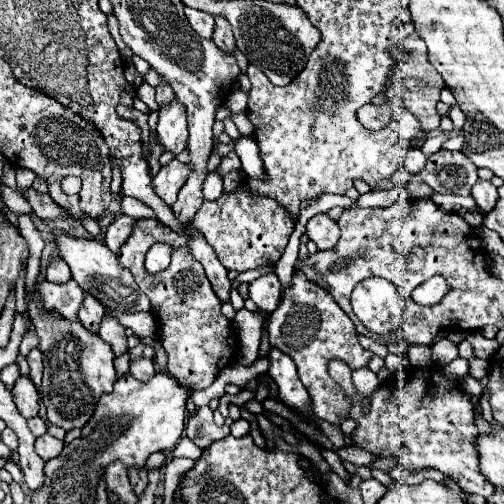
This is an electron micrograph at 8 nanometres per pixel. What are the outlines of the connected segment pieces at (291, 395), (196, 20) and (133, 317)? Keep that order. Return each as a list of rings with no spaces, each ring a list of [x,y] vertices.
[[[273,346],[269,350],[269,374],[277,382],[277,386],[279,386],[279,398],[287,406],[299,408],[301,412],[313,416],[309,412],[311,400],[309,400],[309,394],[307,394],[305,386],[301,384],[301,380],[297,376],[295,362],[287,354],[283,354],[281,350],[277,350]]]
[[[185,8],[185,16],[189,20],[189,24],[193,26],[193,30],[201,36],[201,38],[211,38],[213,28],[215,28],[215,20],[211,14],[195,10],[195,8]]]
[[[109,310],[109,314],[117,316],[117,320],[135,332],[135,336],[153,336],[155,334],[155,318],[151,312],[135,312],[135,314],[121,314]]]

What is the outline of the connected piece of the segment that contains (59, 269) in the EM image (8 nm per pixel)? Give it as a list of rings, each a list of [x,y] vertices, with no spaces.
[[[59,256],[49,258],[49,264],[47,264],[47,272],[45,272],[45,276],[47,276],[49,282],[57,282],[57,284],[63,284],[63,282],[69,282],[69,280],[71,280],[69,266],[67,266],[65,260],[61,260]]]

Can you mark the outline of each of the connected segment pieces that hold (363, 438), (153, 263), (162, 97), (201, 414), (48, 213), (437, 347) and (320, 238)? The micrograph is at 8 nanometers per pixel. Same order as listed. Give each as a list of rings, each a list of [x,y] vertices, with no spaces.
[[[439,366],[421,368],[405,386],[379,386],[371,396],[371,410],[363,414],[361,402],[351,408],[351,418],[357,420],[355,444],[381,458],[395,454],[409,470],[437,468],[445,476],[459,482],[469,494],[489,498],[495,486],[479,472],[479,456],[475,450],[477,426],[473,418],[471,396],[465,394],[455,380],[449,380]]]
[[[157,244],[153,246],[153,250],[147,252],[145,266],[149,268],[149,272],[159,272],[159,270],[165,270],[169,262],[171,262],[171,248],[165,244]]]
[[[161,78],[161,82],[155,86],[155,92],[157,92],[157,104],[163,106],[163,104],[169,104],[169,100],[173,100],[173,88],[169,86],[169,82],[165,78]]]
[[[201,406],[201,408],[197,408],[197,414],[189,418],[185,432],[193,444],[197,444],[199,448],[205,450],[213,442],[229,436],[229,426],[225,426],[225,424],[217,426],[213,420],[213,410],[209,406]]]
[[[27,188],[23,192],[25,200],[29,202],[33,214],[37,214],[39,218],[45,218],[45,220],[55,220],[55,218],[65,218],[65,210],[63,208],[57,208],[57,204],[53,204],[53,200],[49,198],[49,194],[41,194],[33,188]]]
[[[441,338],[439,342],[435,342],[431,346],[431,352],[433,352],[435,364],[439,364],[439,366],[443,366],[443,364],[447,364],[447,362],[451,362],[451,360],[455,360],[459,356],[457,346],[447,338]]]
[[[317,214],[307,222],[305,234],[317,244],[319,250],[331,250],[339,240],[339,226],[327,214]]]

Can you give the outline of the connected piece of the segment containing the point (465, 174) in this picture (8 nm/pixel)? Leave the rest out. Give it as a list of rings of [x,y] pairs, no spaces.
[[[437,152],[437,154],[429,156],[427,164],[419,172],[419,176],[435,192],[441,192],[441,194],[461,194],[461,196],[469,196],[469,190],[473,188],[473,184],[479,178],[477,176],[477,166],[473,166],[473,162],[463,152]]]

